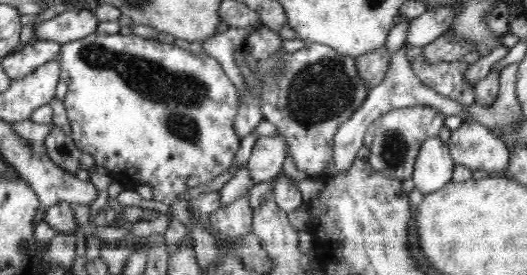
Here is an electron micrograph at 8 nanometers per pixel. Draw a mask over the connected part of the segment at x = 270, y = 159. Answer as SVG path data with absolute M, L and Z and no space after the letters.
M279 133L263 136L256 142L247 163L251 178L255 183L274 179L283 170L287 156L287 141L284 136Z

